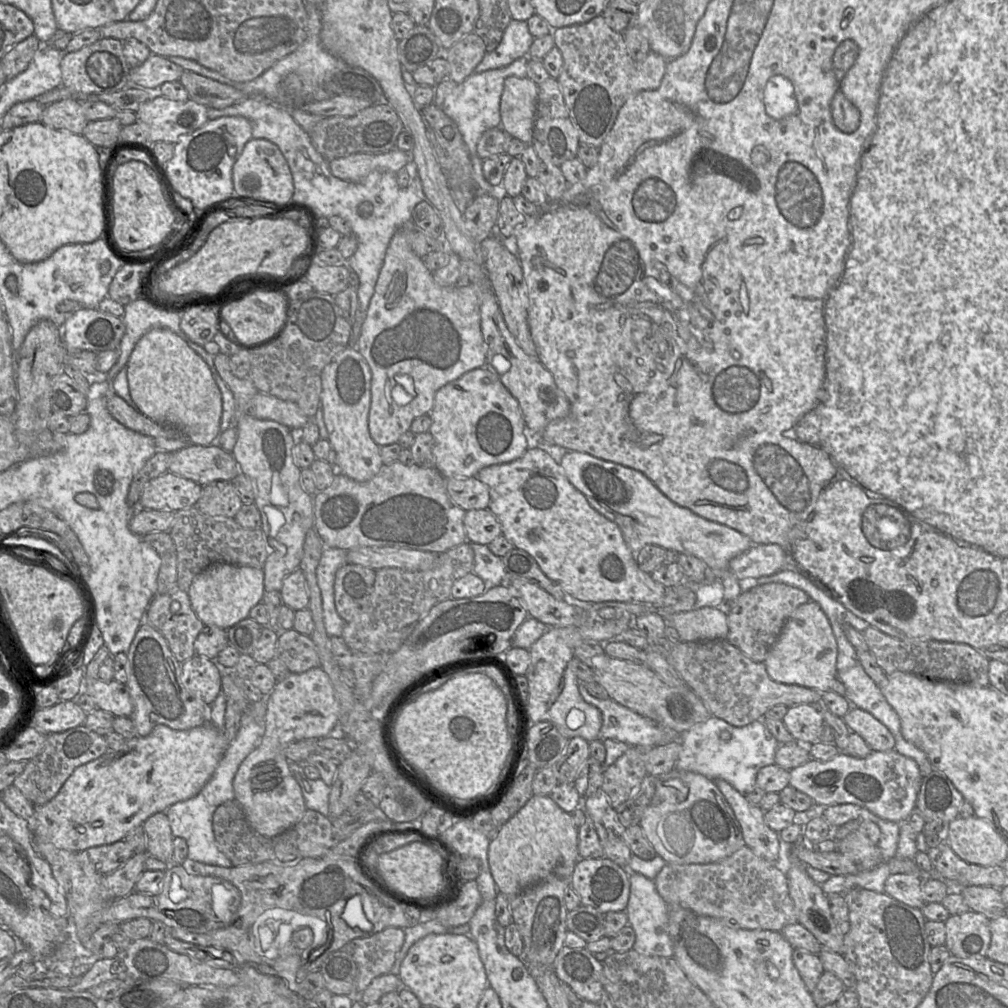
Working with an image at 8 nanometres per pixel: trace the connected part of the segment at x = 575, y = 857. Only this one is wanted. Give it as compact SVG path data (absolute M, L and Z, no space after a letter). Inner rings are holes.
M532 795L524 806L499 828L498 835L490 841L488 861L491 875L498 892L515 896L549 876L571 878L579 860L578 828L573 824L570 813L561 809L549 795Z

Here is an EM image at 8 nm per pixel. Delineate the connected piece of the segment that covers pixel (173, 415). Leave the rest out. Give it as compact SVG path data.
M153 328L135 345L126 365L128 388L136 409L172 427L191 444L209 446L220 434L222 395L207 363L168 328Z

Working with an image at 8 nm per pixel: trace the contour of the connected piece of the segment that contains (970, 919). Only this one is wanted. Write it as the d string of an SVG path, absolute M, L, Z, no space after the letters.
M967 911L950 915L946 926L945 946L960 958L986 957L990 942L990 920L982 913Z

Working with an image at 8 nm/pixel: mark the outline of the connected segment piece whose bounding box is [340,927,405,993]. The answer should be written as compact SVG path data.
M387 927L369 937L355 938L340 949L350 954L357 965L357 993L362 993L374 978L390 973L404 940L403 928Z

